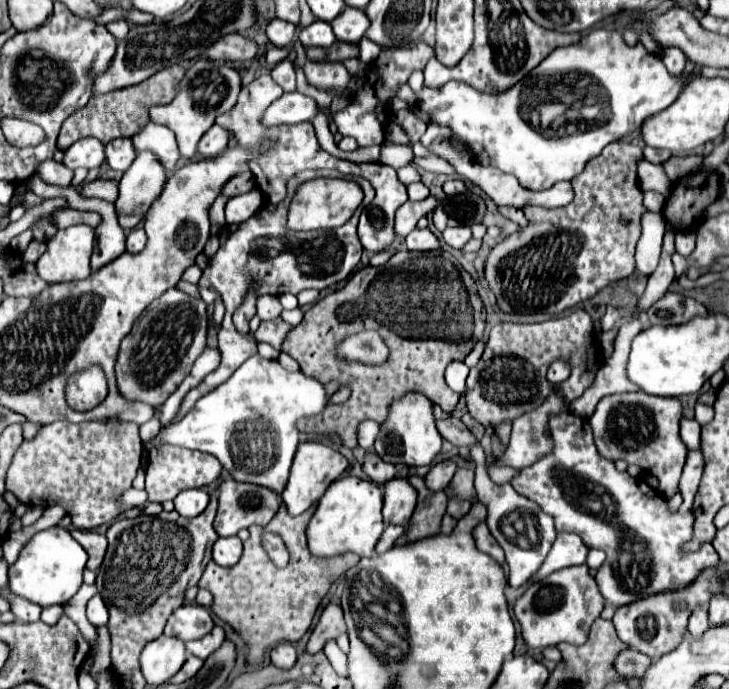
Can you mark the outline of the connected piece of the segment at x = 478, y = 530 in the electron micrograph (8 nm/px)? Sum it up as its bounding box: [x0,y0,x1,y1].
[474,524,500,564]

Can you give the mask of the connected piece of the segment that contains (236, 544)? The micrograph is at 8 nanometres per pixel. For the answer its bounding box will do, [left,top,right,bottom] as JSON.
[214,536,242,566]

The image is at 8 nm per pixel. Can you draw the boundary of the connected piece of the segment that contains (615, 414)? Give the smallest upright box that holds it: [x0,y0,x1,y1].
[588,392,688,500]

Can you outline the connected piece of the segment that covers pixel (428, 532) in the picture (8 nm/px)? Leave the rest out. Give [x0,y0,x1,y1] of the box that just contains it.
[404,476,448,542]

